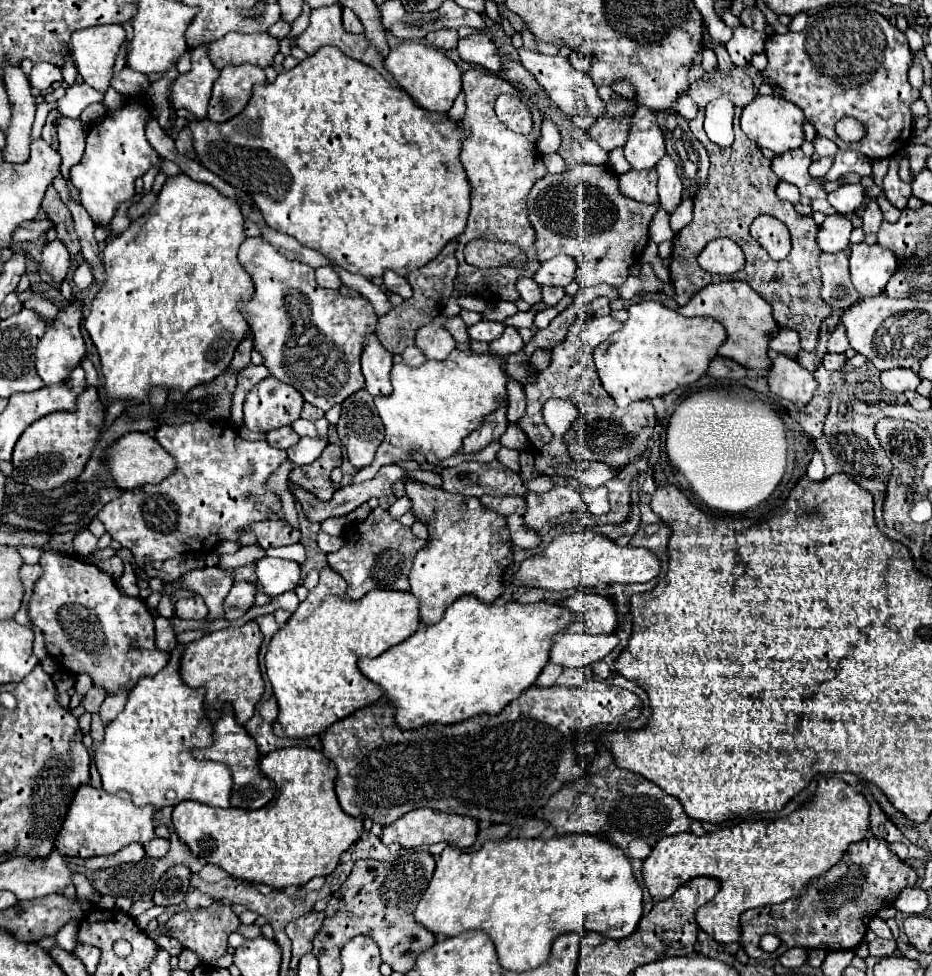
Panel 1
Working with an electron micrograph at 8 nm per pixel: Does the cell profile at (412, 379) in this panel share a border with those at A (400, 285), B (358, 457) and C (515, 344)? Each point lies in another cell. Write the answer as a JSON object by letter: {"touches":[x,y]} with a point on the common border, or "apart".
{"A":"apart","B":{"touches":[383,437]},"C":{"touches":[497,354]}}

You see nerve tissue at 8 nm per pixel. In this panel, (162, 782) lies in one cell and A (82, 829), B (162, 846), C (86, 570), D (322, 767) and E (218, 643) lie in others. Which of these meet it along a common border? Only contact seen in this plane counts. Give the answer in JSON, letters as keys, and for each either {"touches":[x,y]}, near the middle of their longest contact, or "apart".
{"A":{"touches":[130,797]},"B":"apart","C":{"touches":[150,675]},"D":{"touches":[202,803]},"E":{"touches":[193,687]}}

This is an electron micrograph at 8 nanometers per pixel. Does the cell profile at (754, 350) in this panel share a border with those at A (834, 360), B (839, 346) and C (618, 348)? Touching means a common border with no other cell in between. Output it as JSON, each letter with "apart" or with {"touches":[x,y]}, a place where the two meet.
{"A":"apart","B":"apart","C":{"touches":[710,317]}}

